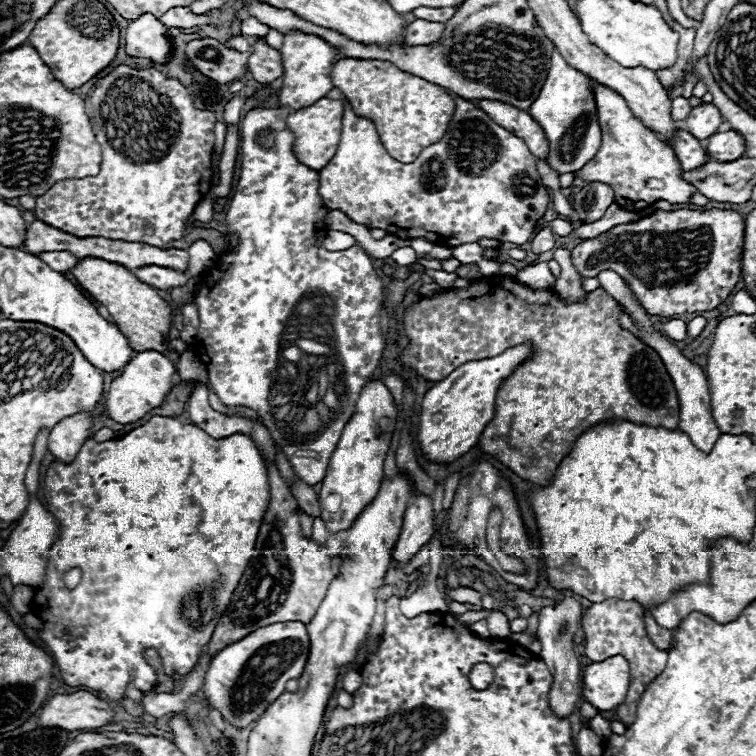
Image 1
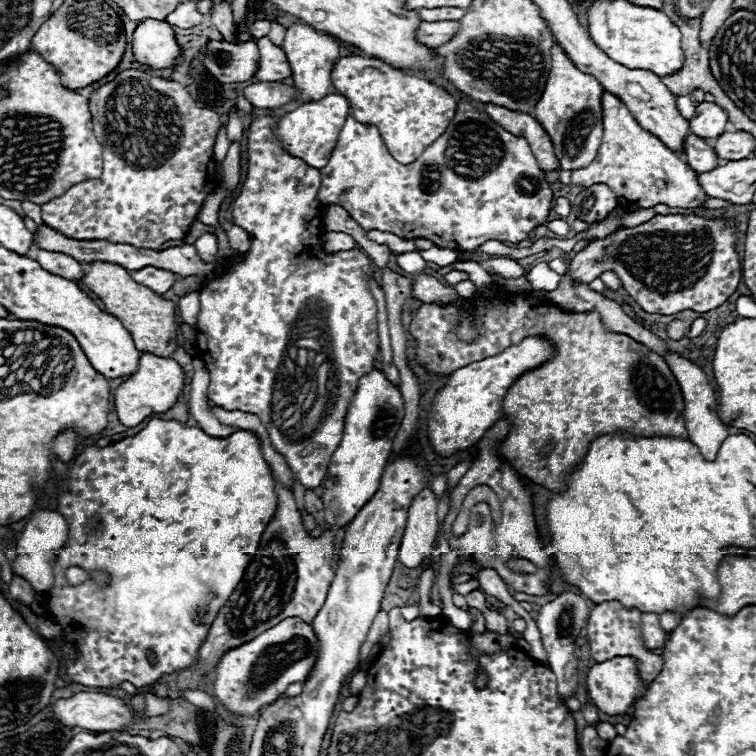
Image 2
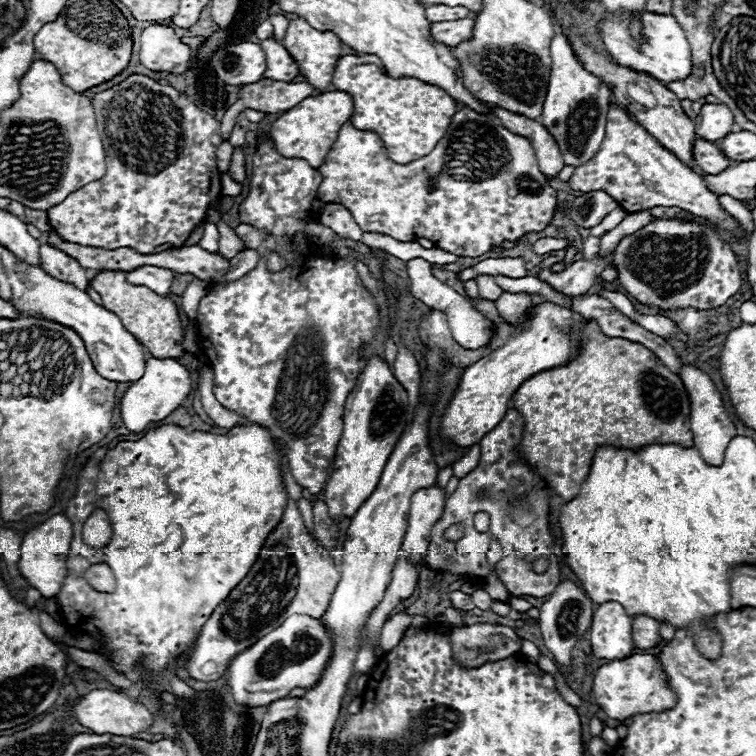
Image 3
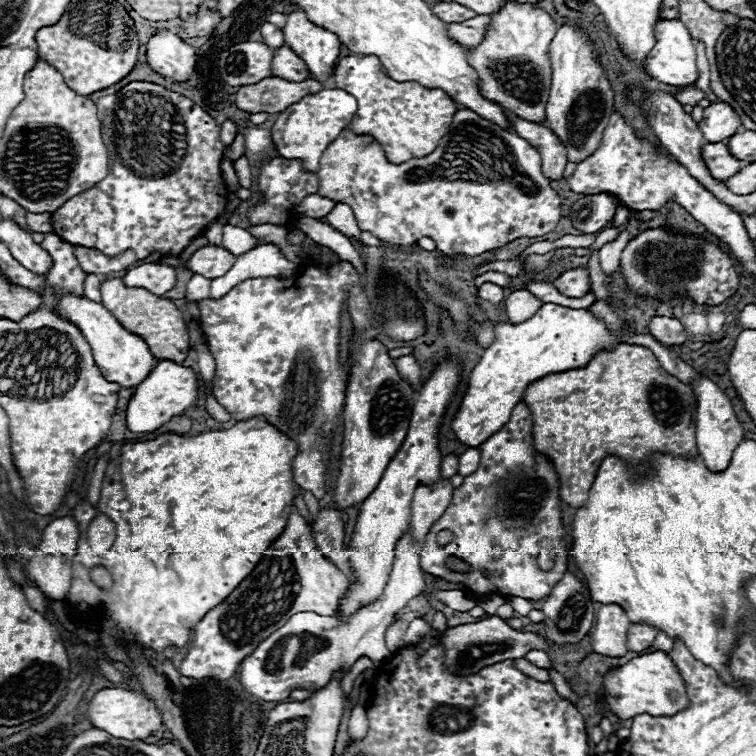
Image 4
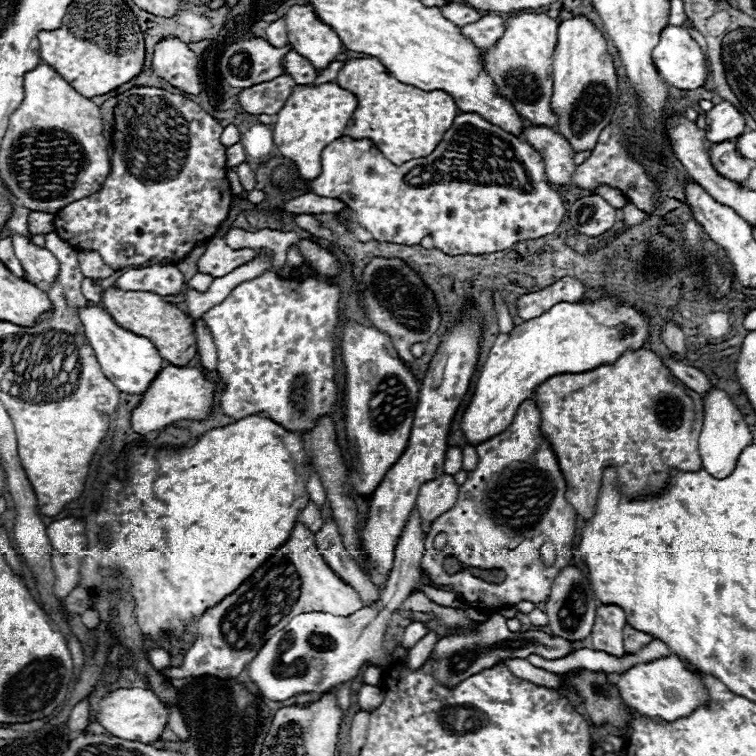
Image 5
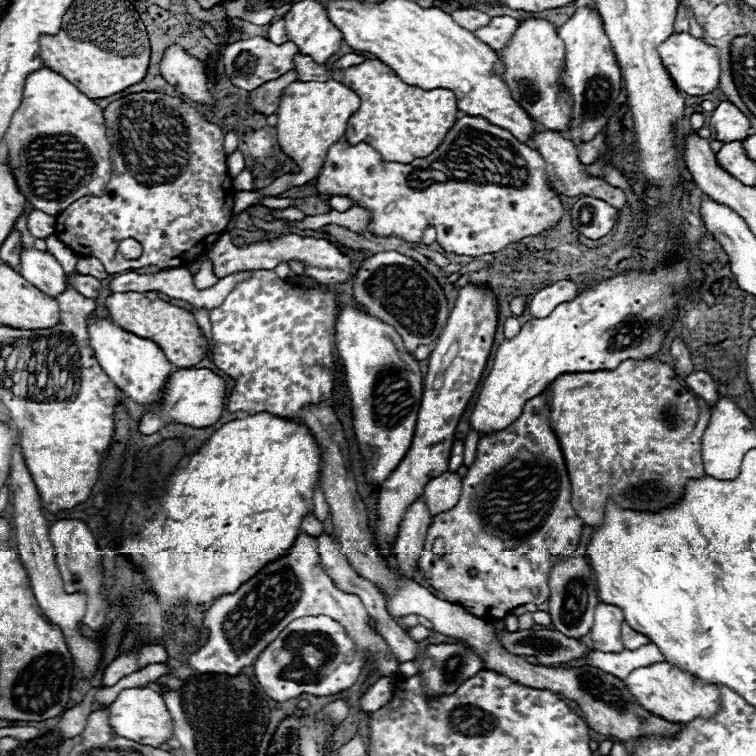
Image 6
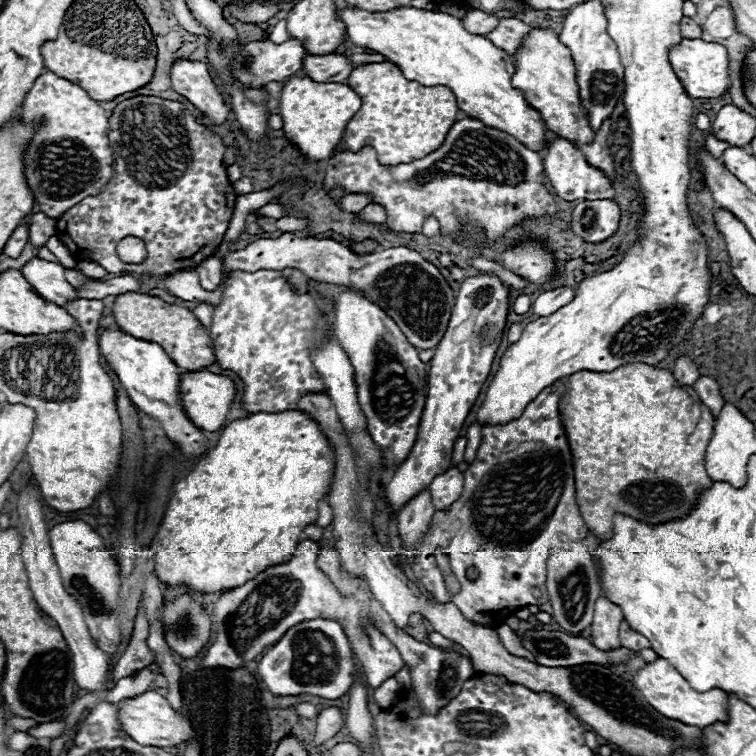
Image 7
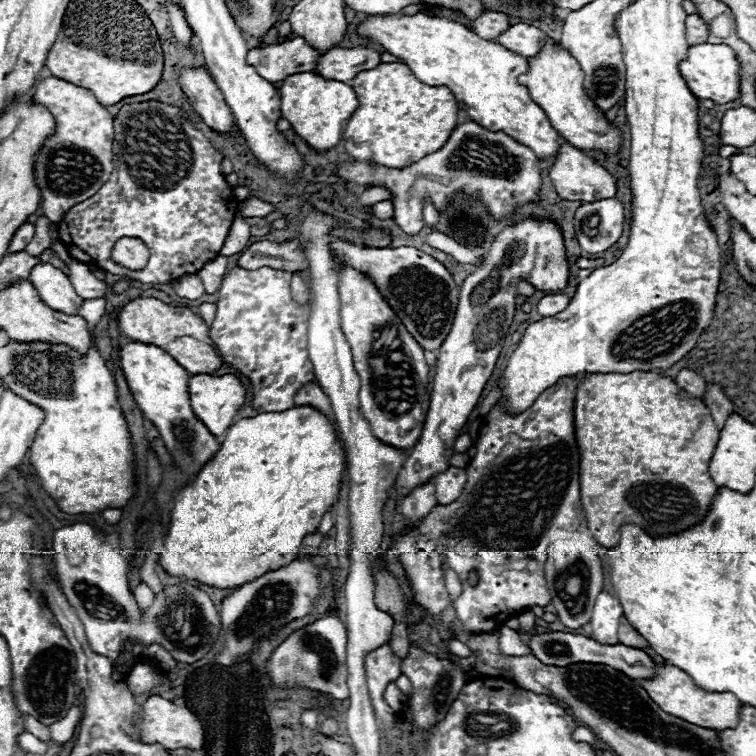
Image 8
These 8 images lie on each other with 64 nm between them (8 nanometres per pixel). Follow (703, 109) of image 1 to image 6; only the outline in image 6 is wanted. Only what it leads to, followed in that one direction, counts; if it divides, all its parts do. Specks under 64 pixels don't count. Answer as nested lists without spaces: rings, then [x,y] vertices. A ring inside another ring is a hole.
[[[722,102],[718,104],[718,108],[712,112],[710,120],[708,120],[708,128],[710,128],[710,136],[712,140],[744,140],[744,136],[748,136],[752,132],[750,128],[750,120],[730,102]]]

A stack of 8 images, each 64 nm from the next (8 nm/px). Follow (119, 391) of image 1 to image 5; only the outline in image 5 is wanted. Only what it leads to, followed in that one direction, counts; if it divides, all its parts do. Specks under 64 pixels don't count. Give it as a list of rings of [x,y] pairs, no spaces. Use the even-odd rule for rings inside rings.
[[[166,364],[160,368],[148,390],[142,394],[140,404],[132,410],[132,430],[138,434],[148,434],[154,430],[162,430],[164,426],[178,420],[202,420],[212,410],[212,396],[214,384],[204,378],[202,370]]]

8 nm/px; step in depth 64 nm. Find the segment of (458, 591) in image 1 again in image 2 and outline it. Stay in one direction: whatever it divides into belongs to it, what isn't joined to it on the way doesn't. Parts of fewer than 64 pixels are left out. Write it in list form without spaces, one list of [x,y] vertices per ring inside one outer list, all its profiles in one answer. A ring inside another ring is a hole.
[[[472,590],[470,594],[464,596],[464,600],[466,600],[472,608],[478,608],[478,610],[484,610],[484,608],[486,608],[486,596],[484,596],[480,590]]]

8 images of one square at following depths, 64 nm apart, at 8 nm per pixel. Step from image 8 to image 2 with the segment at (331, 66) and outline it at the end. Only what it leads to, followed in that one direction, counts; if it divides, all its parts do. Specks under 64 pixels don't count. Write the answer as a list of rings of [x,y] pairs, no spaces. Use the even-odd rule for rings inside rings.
[[[266,36],[256,40],[258,46],[258,70],[254,78],[258,82],[280,82],[290,78],[290,64],[282,48],[276,48]]]

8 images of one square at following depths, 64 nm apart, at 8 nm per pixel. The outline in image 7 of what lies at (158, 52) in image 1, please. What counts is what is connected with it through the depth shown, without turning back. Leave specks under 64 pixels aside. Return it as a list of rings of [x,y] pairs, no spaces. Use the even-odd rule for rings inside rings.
[[[176,60],[170,68],[172,88],[186,96],[198,110],[202,110],[214,124],[222,124],[228,114],[220,92],[216,90],[206,64],[192,60]]]

